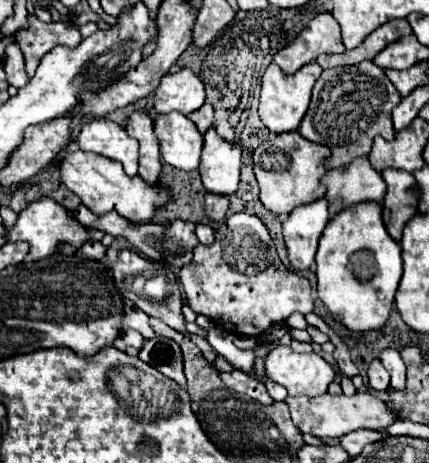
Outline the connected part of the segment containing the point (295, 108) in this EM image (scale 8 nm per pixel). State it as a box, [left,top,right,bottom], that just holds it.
[258,62,322,134]

